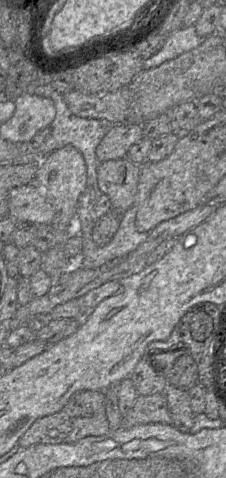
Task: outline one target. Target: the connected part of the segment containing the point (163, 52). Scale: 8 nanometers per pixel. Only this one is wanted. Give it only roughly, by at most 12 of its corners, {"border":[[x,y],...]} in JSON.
{"border":[[195,26],[181,27],[144,60],[157,67],[203,42]]}

